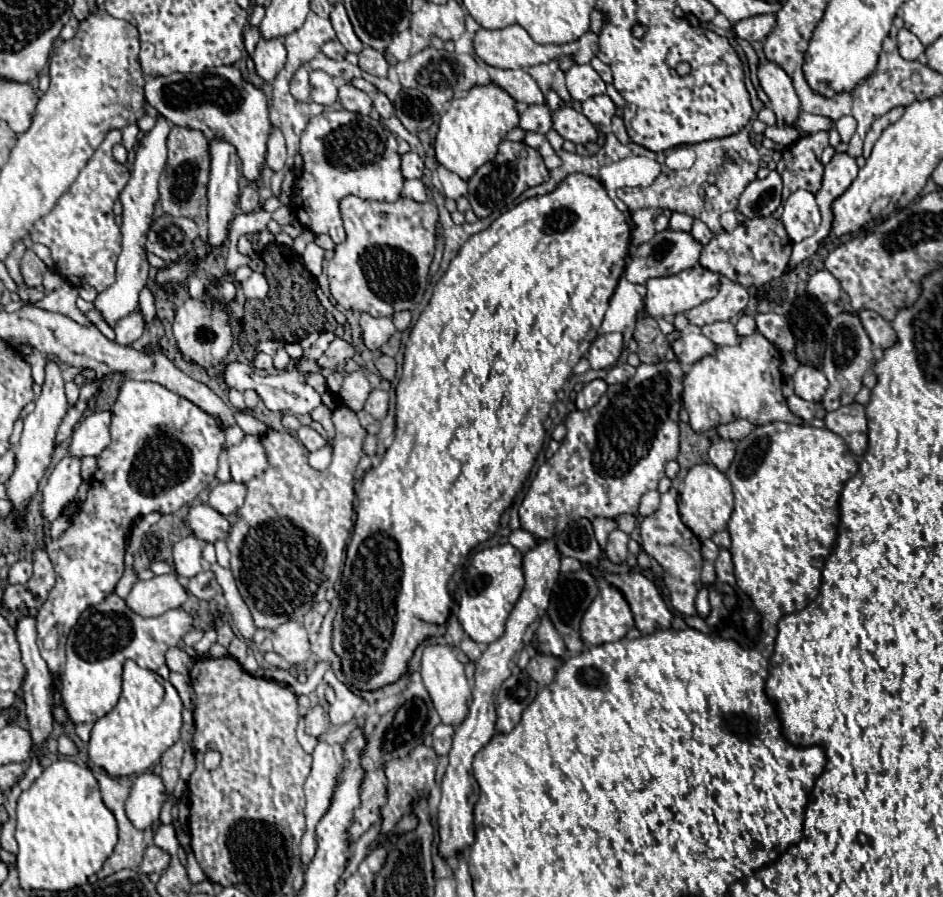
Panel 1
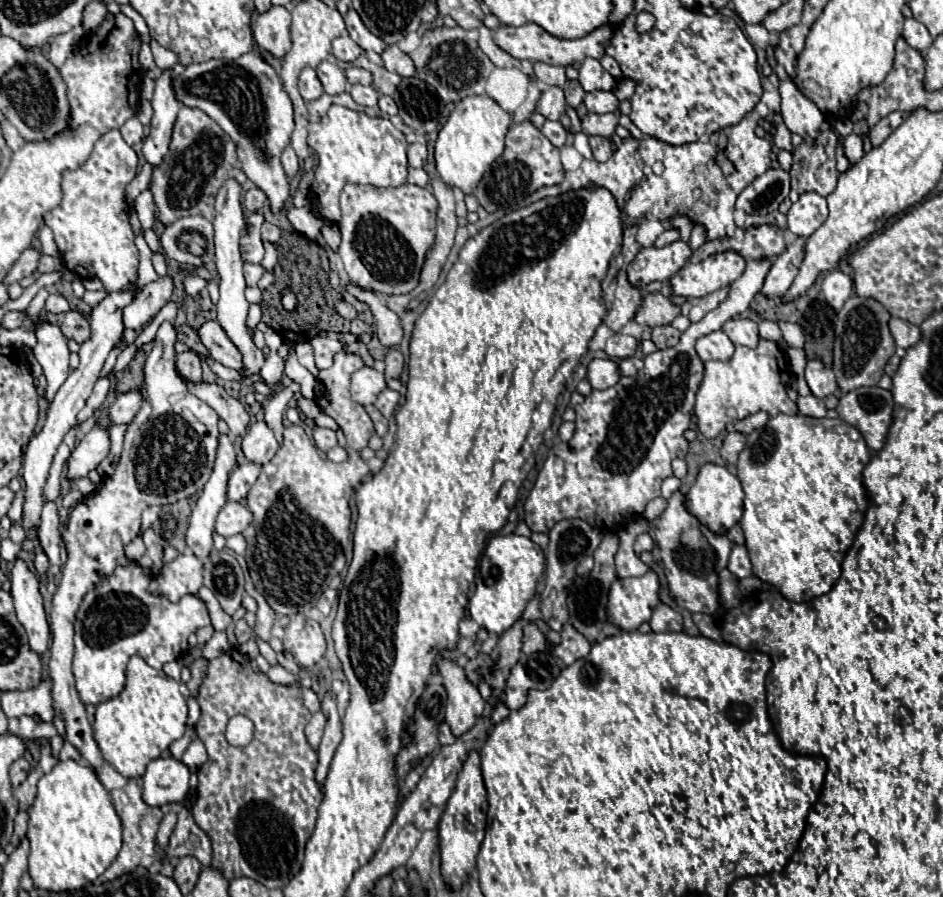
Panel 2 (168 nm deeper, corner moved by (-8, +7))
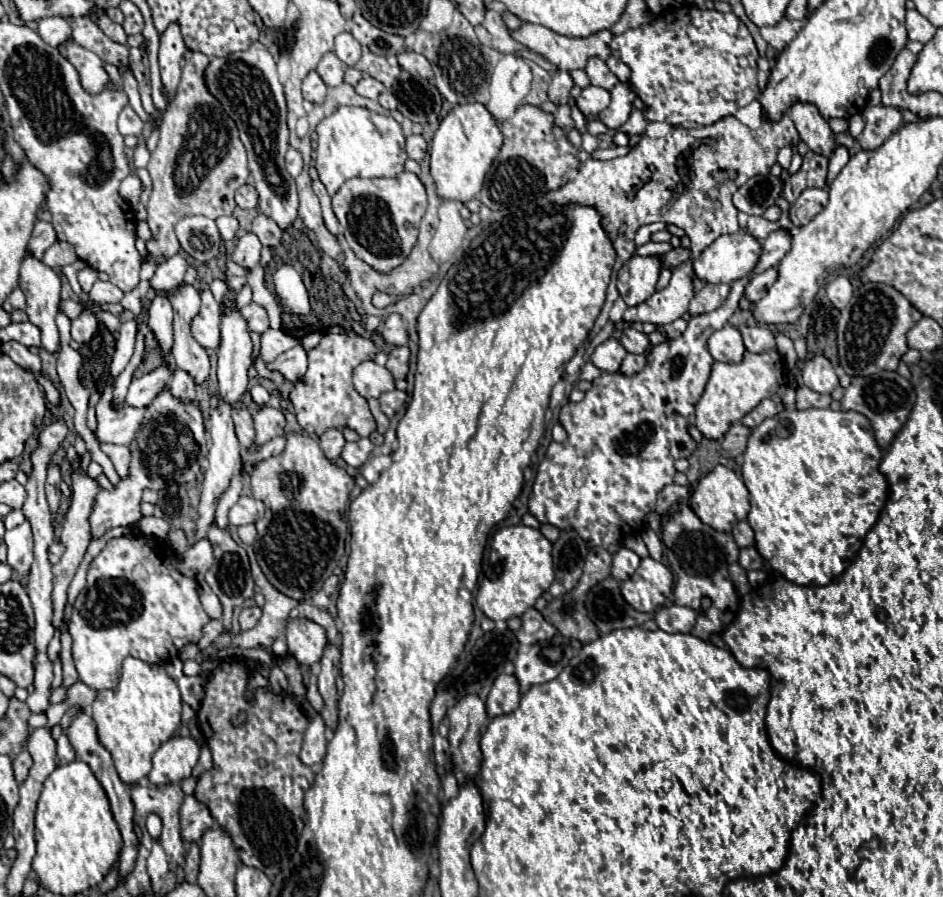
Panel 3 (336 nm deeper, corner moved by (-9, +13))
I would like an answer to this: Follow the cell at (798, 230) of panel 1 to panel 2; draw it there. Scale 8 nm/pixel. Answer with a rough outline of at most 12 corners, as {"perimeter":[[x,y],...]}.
{"perimeter":[[806,192],[788,210],[788,230],[808,238],[828,216],[826,198]]}

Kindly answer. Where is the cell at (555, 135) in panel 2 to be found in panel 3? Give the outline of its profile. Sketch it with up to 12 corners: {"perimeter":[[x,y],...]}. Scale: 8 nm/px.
{"perimeter":[[569,104],[559,106],[553,114],[565,134],[575,126]]}

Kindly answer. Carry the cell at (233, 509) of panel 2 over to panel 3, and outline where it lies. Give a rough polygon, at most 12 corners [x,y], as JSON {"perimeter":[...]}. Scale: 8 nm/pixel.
{"perimeter":[[241,496],[229,510],[229,524],[253,524],[263,504]]}

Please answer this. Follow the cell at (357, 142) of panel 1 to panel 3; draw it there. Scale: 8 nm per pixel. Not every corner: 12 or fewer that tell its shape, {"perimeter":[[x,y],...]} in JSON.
{"perimeter":[[339,106],[317,124],[329,196],[347,178],[391,178],[407,160],[395,118]]}

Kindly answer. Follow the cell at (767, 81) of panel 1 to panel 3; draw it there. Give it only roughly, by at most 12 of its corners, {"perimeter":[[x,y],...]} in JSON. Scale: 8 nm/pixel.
{"perimeter":[[795,102],[789,116],[811,150],[831,156],[835,136],[815,104]]}

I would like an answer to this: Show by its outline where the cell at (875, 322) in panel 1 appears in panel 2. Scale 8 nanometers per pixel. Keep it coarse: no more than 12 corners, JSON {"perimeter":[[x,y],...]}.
{"perimeter":[[890,320],[890,332],[896,346],[908,350],[920,338],[918,326],[900,320]]}

